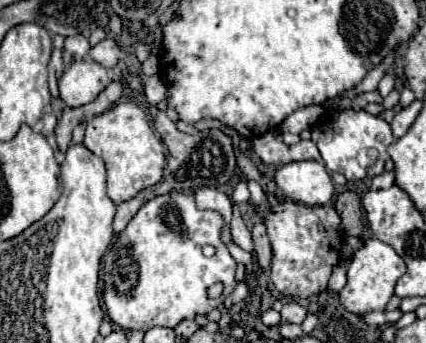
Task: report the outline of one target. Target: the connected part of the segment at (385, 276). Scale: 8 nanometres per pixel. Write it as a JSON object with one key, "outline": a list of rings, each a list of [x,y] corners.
{"outline":[[[364,236],[362,246],[352,254],[348,260],[348,272],[346,272],[346,284],[338,292],[340,304],[354,312],[354,314],[366,314],[374,310],[384,310],[388,300],[394,296],[396,280],[406,272],[404,260],[394,252],[392,246],[380,242],[374,236]]]}

